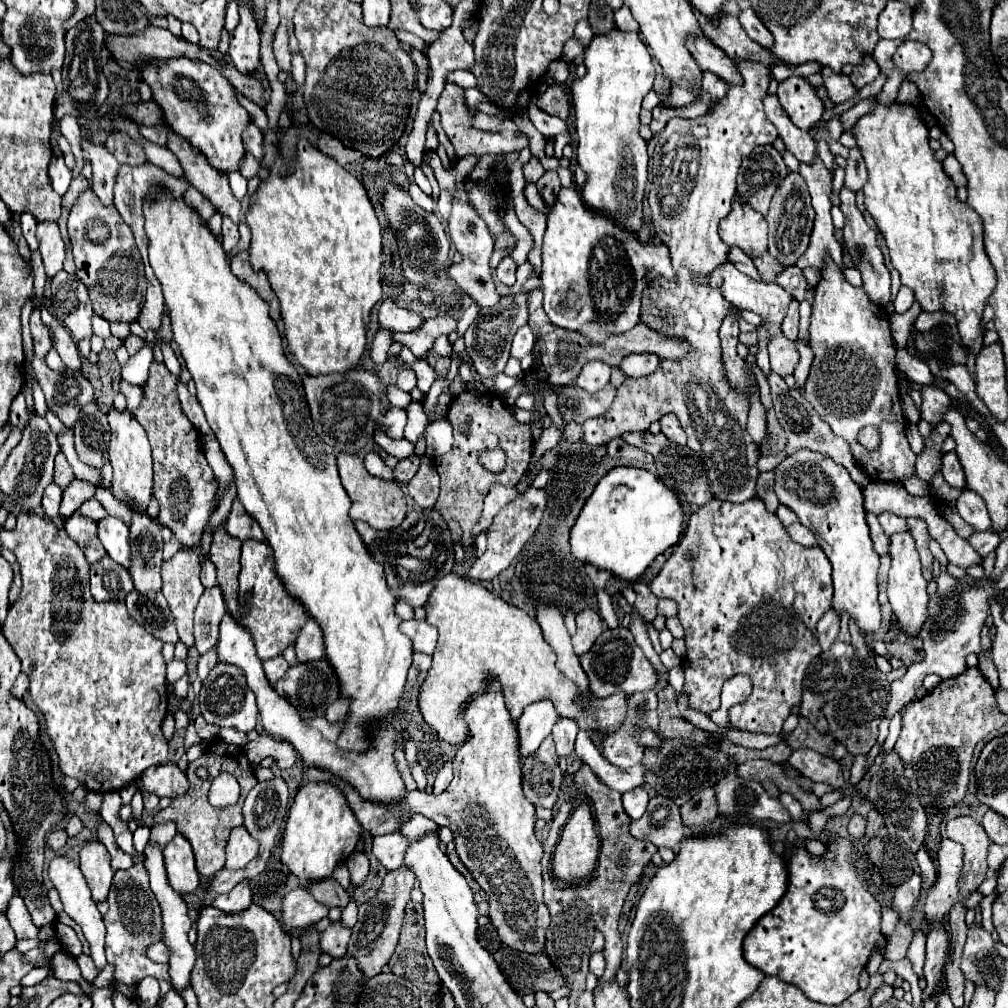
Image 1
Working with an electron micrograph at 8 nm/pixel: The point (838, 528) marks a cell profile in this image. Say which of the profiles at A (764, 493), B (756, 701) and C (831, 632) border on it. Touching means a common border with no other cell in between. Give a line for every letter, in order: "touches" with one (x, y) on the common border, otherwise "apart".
A: touches (774, 488)
B: touches (830, 573)
C: touches (835, 612)

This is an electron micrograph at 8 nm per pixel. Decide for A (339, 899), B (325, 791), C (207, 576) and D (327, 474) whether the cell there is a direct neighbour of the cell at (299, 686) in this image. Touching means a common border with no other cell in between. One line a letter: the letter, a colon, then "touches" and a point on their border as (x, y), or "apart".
A: apart
B: apart
C: apart
D: touches (335, 672)

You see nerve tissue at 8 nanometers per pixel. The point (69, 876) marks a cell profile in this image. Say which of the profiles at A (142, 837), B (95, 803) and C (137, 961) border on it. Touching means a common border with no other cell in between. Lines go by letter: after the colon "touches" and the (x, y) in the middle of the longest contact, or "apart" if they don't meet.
A: apart
B: apart
C: touches (104, 940)

